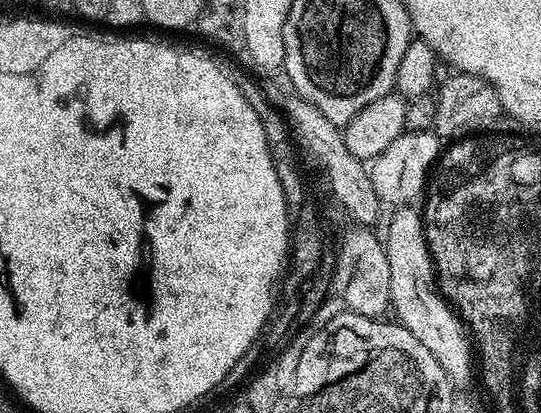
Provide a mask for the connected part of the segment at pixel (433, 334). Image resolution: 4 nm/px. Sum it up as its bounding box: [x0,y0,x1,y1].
[383,217,475,382]

